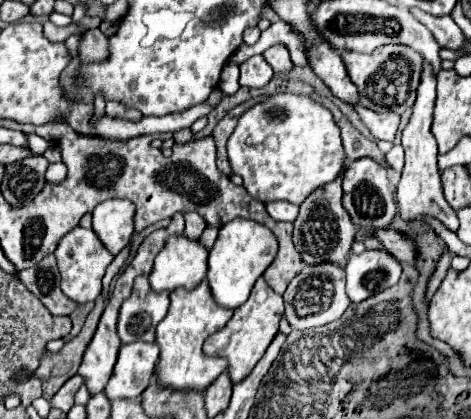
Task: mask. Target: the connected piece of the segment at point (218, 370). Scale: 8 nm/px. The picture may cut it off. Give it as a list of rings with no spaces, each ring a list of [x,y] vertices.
[[[202,280],[202,284],[198,284],[192,290],[186,288],[172,290],[168,314],[156,328],[156,344],[160,346],[160,360],[156,364],[154,378],[160,384],[170,386],[178,392],[190,392],[190,390],[204,392],[226,370],[228,362],[224,362],[224,358],[206,356],[202,352],[202,344],[210,334],[224,328],[232,318],[232,314],[234,314],[232,310],[220,308],[214,302],[208,280]]]

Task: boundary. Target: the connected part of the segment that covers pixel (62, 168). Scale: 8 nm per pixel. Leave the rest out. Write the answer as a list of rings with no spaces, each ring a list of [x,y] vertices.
[[[62,162],[50,164],[45,173],[47,182],[57,184],[62,182],[67,175],[67,168]]]

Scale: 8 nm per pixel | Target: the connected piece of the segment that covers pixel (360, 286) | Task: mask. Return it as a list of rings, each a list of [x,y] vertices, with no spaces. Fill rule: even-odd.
[[[366,250],[362,254],[352,254],[346,264],[346,294],[352,304],[360,304],[362,300],[390,288],[398,282],[402,268],[398,260],[394,260],[384,250]],[[382,272],[384,280],[374,280],[372,274]]]

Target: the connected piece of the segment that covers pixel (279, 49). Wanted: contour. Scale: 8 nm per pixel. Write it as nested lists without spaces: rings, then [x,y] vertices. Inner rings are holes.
[[[280,44],[268,48],[262,56],[274,68],[274,72],[278,72],[278,74],[280,72],[288,72],[294,66],[292,60],[290,60],[290,54],[288,54],[288,48],[286,46],[280,46]]]

